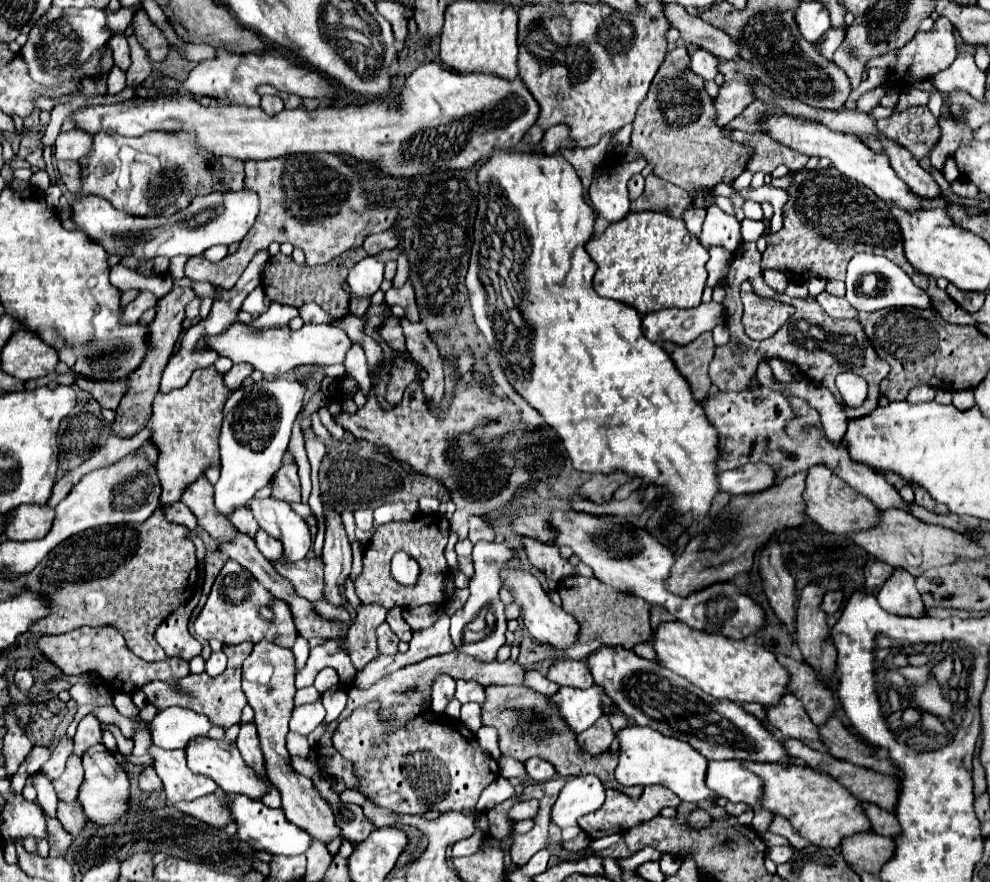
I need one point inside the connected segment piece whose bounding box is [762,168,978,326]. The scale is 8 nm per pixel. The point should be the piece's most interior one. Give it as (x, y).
(828, 218)

